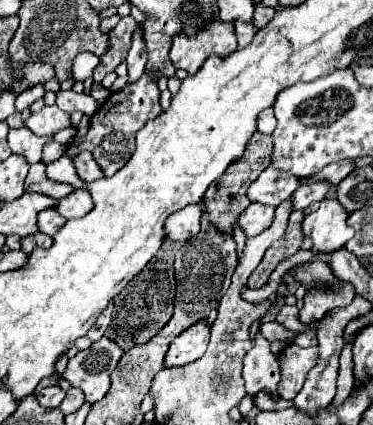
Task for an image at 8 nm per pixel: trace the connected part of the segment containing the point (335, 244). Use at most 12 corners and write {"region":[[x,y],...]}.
{"region":[[324,198],[302,220],[312,250],[340,250],[354,236],[348,212]]}

